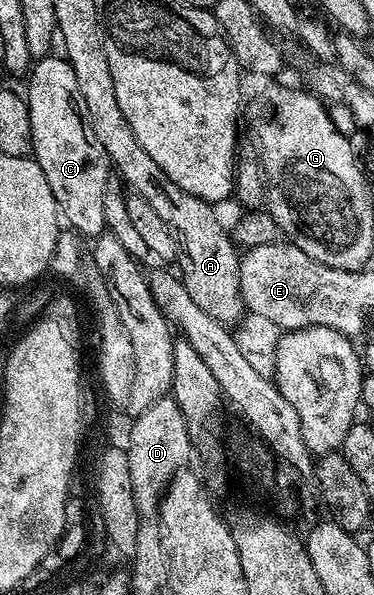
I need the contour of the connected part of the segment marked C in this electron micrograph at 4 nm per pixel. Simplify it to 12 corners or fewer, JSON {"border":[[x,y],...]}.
{"border":[[68,58],[27,75],[31,156],[60,217],[106,233],[111,163]]}

